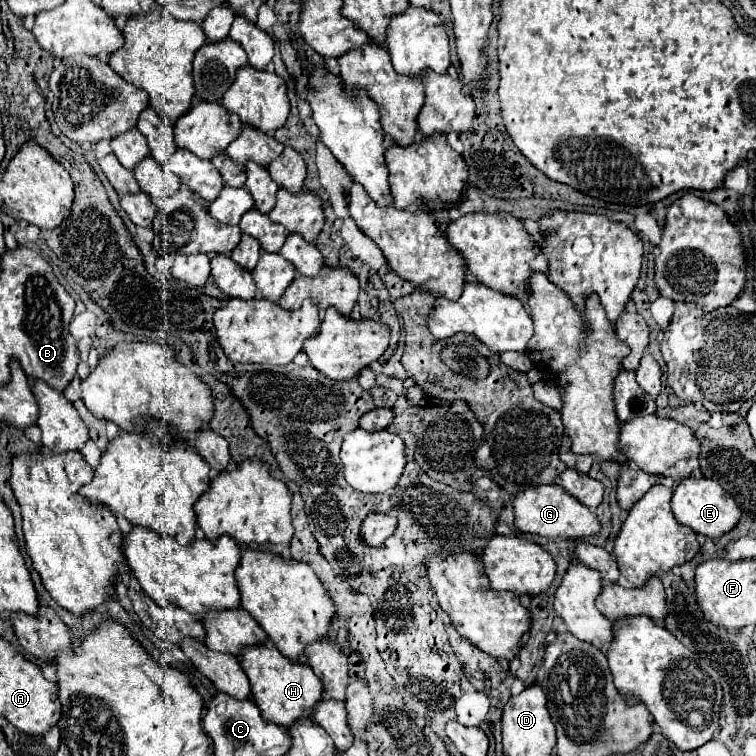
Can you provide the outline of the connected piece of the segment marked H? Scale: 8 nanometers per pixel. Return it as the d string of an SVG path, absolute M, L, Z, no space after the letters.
M271 646L245 648L241 656L241 666L249 676L251 696L253 696L253 702L259 706L263 720L273 722L285 730L303 716L311 718L313 708L323 698L323 684L311 672L311 668L299 662L291 664L291 660L287 660L281 652L277 652L277 648L271 648Z

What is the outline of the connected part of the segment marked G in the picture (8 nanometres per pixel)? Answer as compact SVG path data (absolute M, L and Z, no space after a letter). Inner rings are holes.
M547 484L547 486L537 486L537 488L527 488L513 498L515 506L515 530L523 534L539 534L549 540L587 540L595 534L599 534L601 524L597 516L579 500L571 498L563 488L557 484Z

